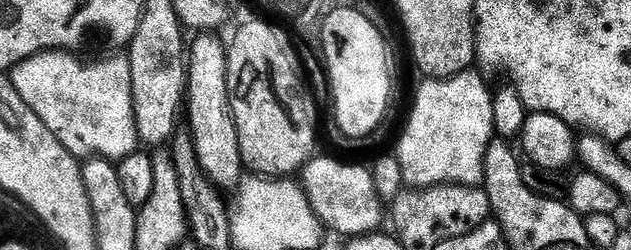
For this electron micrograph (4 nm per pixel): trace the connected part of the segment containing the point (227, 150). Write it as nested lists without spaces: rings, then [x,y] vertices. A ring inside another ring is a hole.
[[[197,36],[191,42],[191,53],[187,58],[188,89],[187,114],[193,121],[191,135],[197,149],[198,164],[204,177],[217,188],[240,183],[243,177],[239,136],[233,123],[229,107],[227,88],[227,48],[217,36]]]

